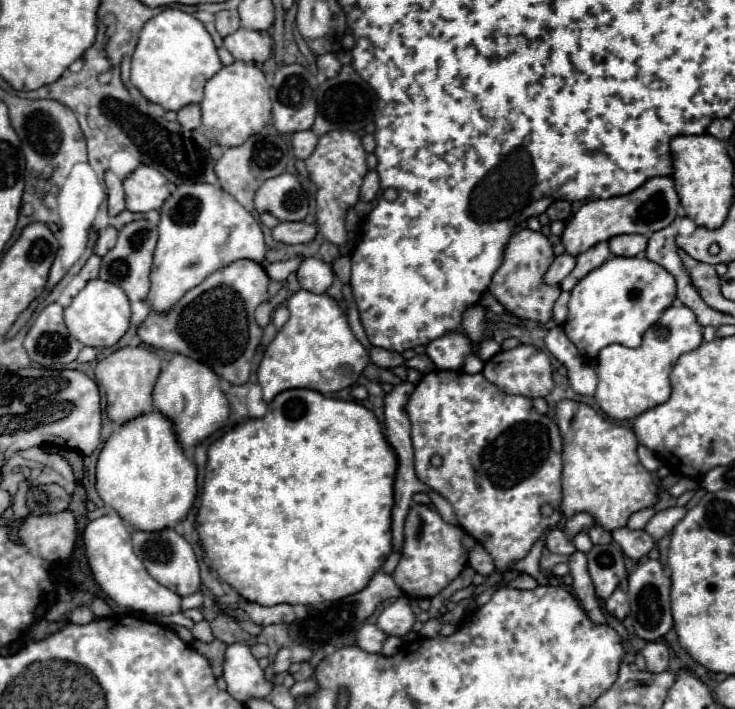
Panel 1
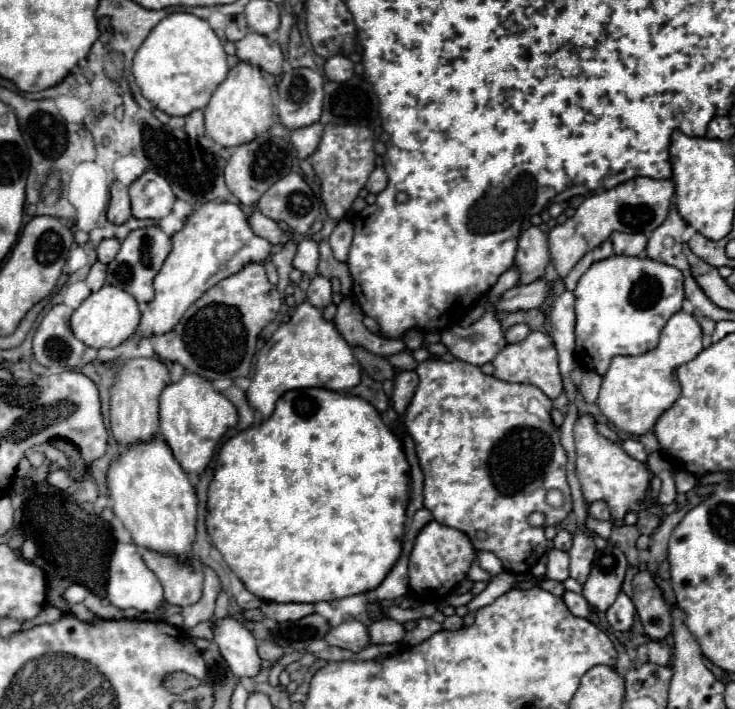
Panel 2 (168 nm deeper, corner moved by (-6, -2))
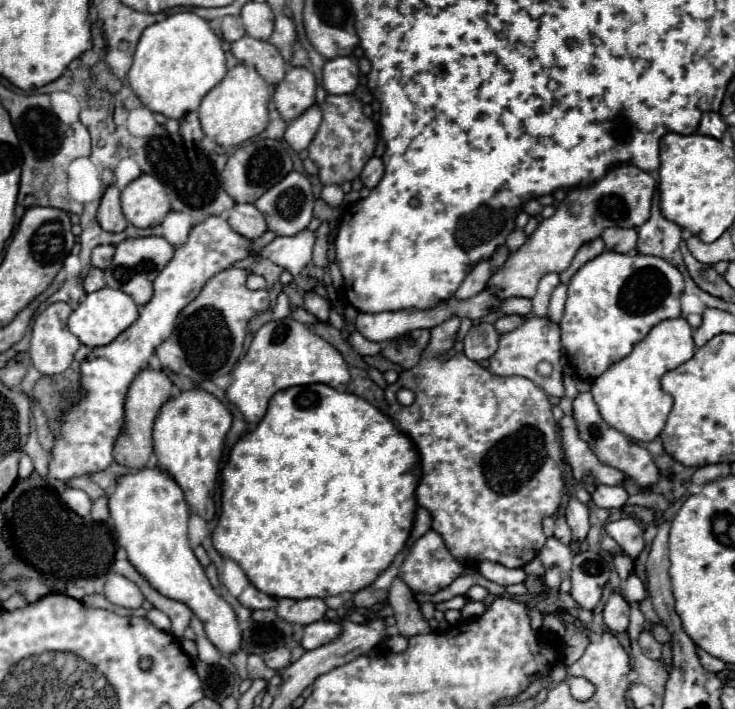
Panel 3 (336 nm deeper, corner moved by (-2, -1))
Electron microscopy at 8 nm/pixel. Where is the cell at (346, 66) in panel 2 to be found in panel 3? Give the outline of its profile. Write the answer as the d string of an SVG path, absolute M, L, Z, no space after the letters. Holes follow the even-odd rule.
M349 57L329 59L323 67L323 87L331 95L353 93L357 87L359 69Z

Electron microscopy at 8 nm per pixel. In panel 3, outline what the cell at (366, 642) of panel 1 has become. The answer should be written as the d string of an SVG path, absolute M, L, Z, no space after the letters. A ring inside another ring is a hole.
M315 621L315 623L309 623L305 627L301 645L307 651L309 649L317 649L317 647L321 647L325 643L331 643L337 637L337 631L341 631L341 627L335 621Z

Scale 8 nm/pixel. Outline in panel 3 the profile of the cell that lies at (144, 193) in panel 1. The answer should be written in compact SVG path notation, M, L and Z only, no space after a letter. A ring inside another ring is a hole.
M141 175L121 193L121 209L125 219L141 229L159 225L171 211L163 183L153 175Z

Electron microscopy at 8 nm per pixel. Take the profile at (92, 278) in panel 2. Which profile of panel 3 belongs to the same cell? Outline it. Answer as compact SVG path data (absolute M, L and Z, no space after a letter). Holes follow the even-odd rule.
M89 269L87 277L83 279L83 287L87 293L93 293L97 289L103 289L105 287L105 277L103 277L103 271L101 269Z

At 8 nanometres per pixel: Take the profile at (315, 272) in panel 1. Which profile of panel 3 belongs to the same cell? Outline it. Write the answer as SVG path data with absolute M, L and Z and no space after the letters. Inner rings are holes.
M313 291L305 293L305 311L309 311L317 321L327 323L329 321L329 305L323 297L319 297Z

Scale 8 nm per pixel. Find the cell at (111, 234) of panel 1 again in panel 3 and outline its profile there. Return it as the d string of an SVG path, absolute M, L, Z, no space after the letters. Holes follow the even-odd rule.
M99 245L99 247L95 247L93 255L91 255L91 265L97 267L97 269L107 269L111 259L113 259L113 253L115 253L113 245Z

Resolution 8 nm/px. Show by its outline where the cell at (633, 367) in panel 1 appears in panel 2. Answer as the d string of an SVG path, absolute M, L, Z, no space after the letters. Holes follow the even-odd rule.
M679 310L673 314L665 328L661 330L661 338L657 348L639 354L639 356L615 356L607 374L603 376L601 392L597 398L599 410L613 422L617 428L641 436L653 428L657 418L673 406L677 396L681 394L681 386L677 380L677 368L689 360L693 360L701 350L701 326L693 314Z

